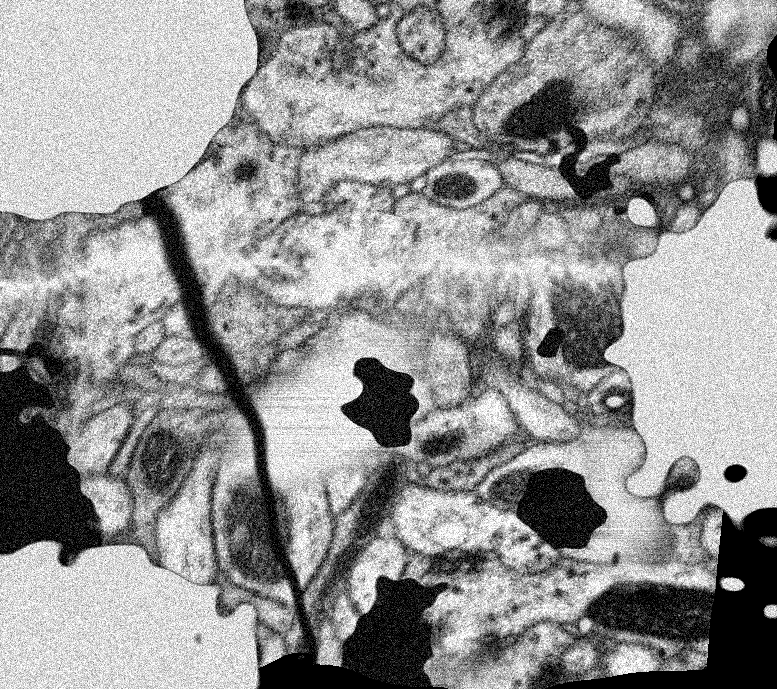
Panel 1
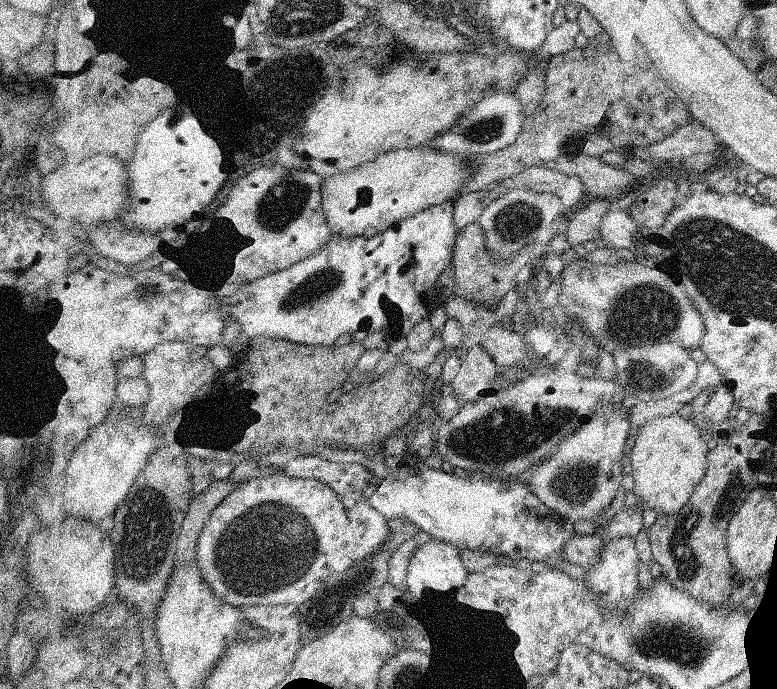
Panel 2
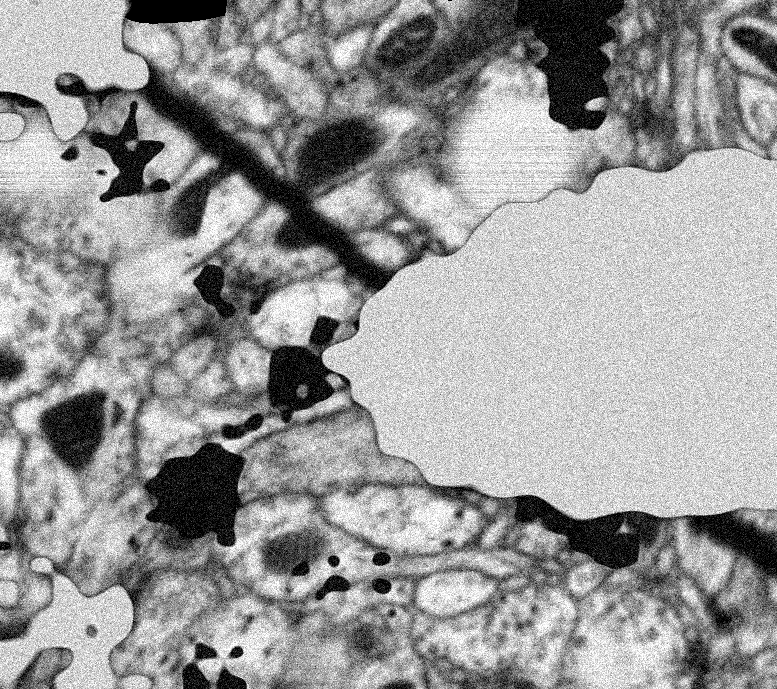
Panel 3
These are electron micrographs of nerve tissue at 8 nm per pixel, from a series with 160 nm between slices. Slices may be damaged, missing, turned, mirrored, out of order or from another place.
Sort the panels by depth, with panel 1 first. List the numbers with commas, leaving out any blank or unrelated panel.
1, 2, 3

